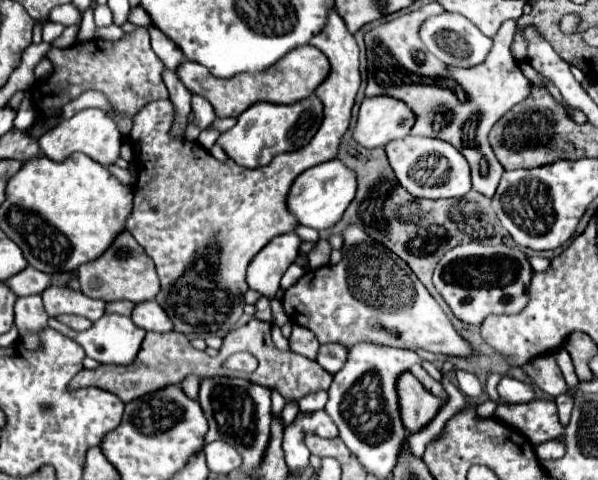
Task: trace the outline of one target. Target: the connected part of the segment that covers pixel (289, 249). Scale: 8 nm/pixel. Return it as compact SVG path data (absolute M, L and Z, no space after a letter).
M294 232L276 236L254 256L246 272L248 286L269 298L273 316L272 323L279 327L291 320L284 310L282 301L276 299L276 294L280 288L282 274L298 256L298 246L300 246L300 238Z

